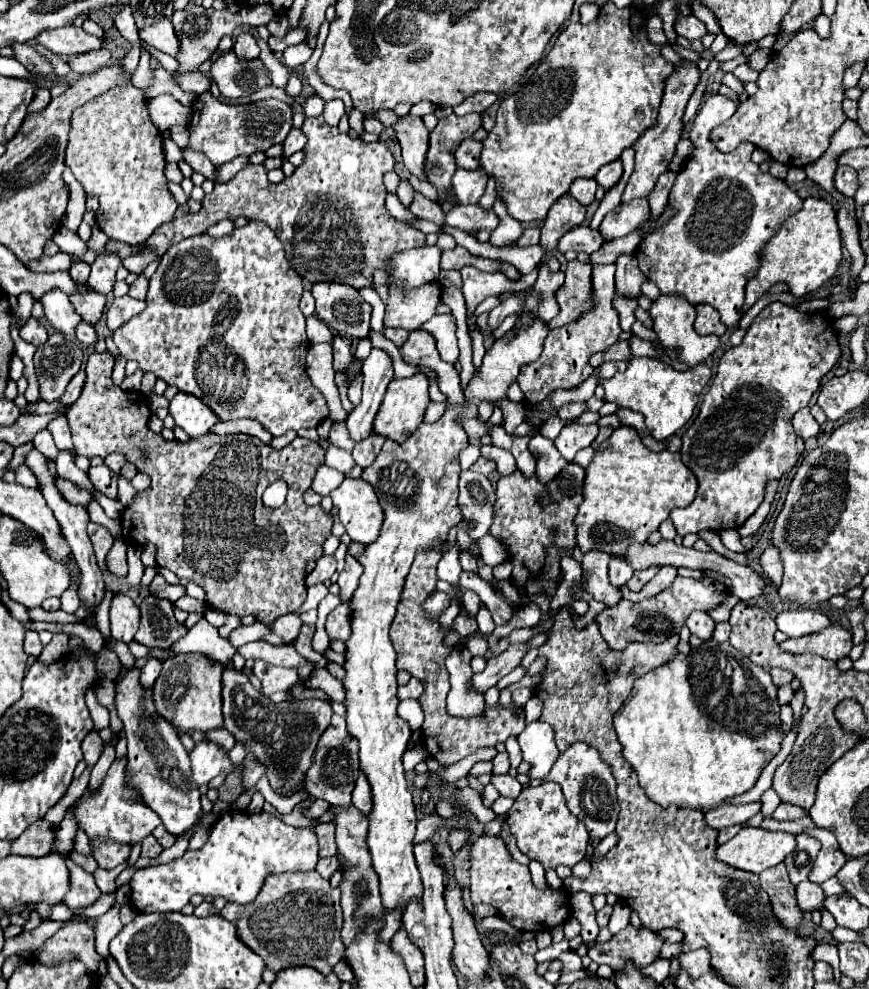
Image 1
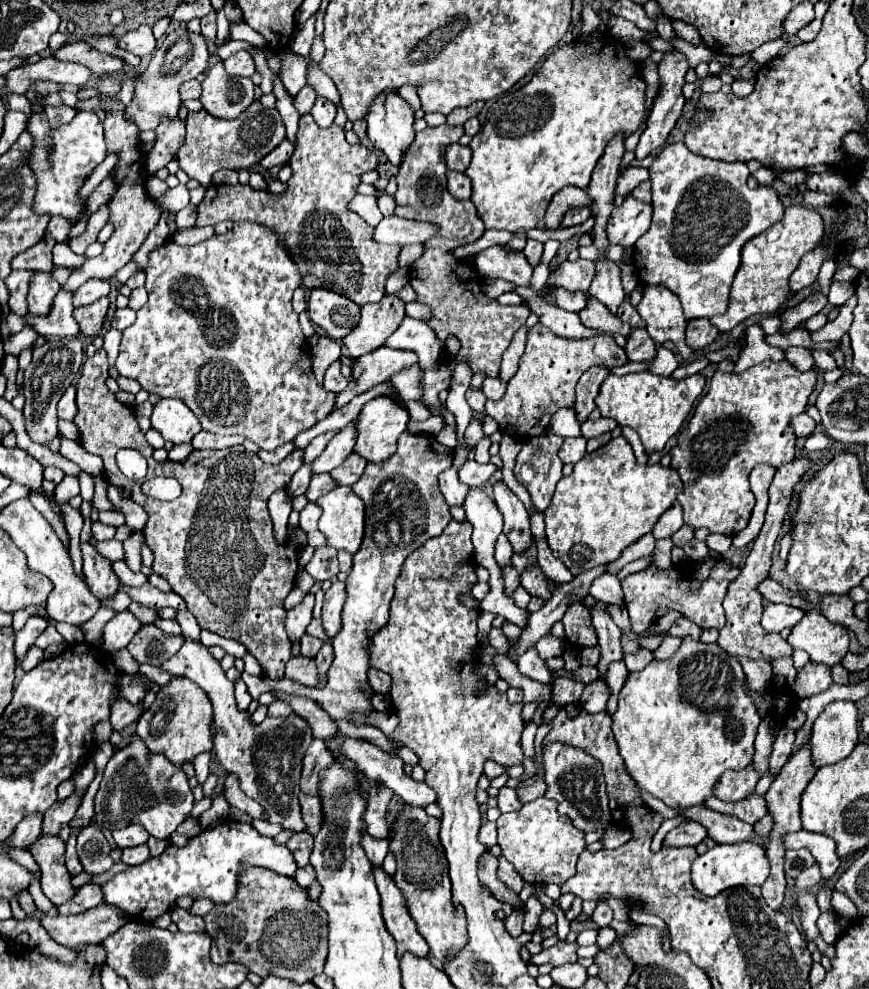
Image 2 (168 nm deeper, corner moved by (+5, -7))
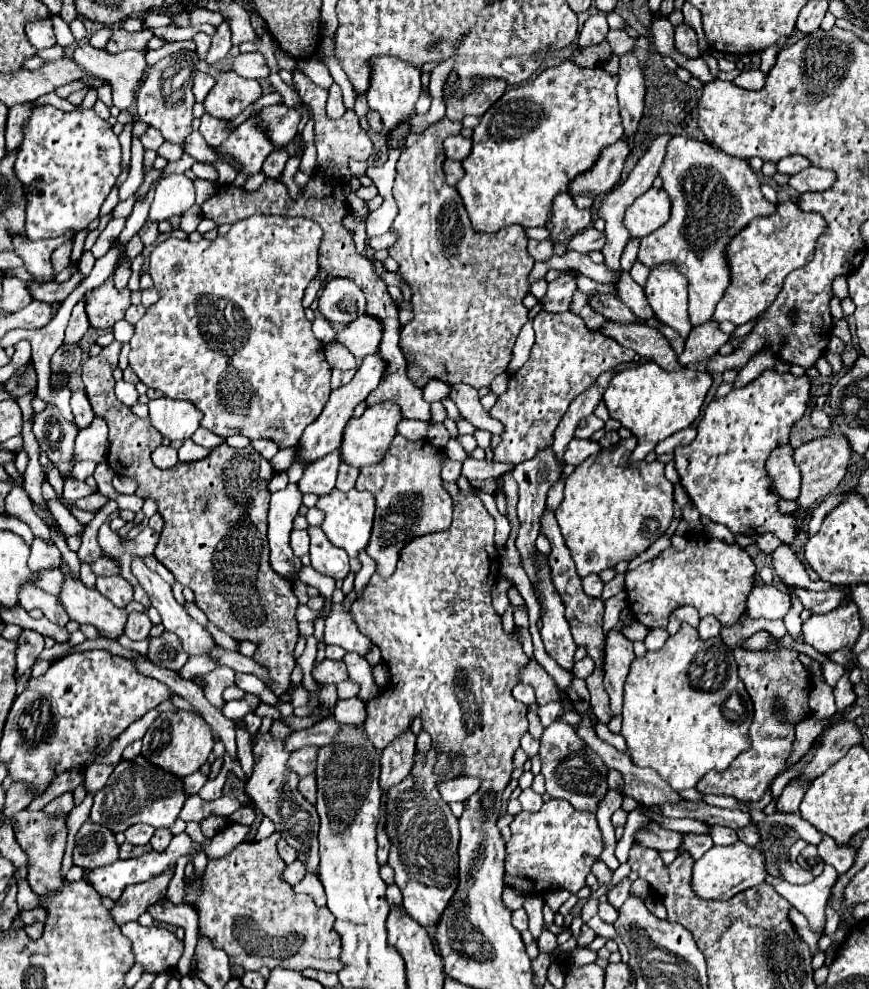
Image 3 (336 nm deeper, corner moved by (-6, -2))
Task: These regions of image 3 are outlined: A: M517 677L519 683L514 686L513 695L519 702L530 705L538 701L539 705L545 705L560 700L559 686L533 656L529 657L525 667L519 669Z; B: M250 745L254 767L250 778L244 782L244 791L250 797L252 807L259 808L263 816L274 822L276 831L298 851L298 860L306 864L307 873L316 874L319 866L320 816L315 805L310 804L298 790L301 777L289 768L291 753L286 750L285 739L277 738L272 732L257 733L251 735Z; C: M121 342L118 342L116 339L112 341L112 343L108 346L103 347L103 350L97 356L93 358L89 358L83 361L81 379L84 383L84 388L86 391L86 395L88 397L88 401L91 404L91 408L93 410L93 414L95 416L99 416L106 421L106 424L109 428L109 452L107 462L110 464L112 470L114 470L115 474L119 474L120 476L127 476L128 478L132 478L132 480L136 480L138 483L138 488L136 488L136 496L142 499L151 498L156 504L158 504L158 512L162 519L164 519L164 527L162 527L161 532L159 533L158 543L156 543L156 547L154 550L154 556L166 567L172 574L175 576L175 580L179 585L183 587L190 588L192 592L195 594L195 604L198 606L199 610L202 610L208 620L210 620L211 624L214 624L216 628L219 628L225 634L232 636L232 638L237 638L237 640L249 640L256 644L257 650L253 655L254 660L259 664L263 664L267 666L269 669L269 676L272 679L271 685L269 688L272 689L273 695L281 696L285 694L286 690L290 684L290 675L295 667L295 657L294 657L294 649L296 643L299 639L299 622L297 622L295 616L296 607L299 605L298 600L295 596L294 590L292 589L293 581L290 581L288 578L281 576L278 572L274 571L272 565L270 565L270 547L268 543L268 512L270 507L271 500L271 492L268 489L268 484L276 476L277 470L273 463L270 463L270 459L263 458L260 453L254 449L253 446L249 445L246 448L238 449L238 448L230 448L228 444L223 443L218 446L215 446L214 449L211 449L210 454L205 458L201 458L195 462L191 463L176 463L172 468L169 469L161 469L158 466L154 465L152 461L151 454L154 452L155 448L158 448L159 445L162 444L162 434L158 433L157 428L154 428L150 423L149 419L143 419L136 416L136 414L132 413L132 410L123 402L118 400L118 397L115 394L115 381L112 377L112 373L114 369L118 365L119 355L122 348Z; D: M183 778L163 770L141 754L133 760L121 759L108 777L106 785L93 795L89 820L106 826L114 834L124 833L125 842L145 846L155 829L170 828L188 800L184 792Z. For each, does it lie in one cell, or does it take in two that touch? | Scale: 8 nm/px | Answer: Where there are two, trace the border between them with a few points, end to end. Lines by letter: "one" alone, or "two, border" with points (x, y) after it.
A: two, border (519, 683), (531, 685), (536, 700)
B: one
C: one
D: two, border (154, 829), (147, 823), (138, 822), (128, 826), (122, 832)

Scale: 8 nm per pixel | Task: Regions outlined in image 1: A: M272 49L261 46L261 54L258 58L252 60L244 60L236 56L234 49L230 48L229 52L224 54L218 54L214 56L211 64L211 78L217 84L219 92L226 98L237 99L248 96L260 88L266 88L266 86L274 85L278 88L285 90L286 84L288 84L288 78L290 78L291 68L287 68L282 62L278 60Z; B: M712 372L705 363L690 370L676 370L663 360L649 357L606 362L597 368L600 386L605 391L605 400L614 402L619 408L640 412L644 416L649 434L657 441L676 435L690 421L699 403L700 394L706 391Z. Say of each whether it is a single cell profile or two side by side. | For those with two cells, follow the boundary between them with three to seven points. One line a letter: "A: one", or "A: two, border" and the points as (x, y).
A: two, border (259, 56), (259, 59), (268, 71), (268, 76), (272, 83)
B: two, border (629, 361), (624, 371), (619, 371), (601, 381)

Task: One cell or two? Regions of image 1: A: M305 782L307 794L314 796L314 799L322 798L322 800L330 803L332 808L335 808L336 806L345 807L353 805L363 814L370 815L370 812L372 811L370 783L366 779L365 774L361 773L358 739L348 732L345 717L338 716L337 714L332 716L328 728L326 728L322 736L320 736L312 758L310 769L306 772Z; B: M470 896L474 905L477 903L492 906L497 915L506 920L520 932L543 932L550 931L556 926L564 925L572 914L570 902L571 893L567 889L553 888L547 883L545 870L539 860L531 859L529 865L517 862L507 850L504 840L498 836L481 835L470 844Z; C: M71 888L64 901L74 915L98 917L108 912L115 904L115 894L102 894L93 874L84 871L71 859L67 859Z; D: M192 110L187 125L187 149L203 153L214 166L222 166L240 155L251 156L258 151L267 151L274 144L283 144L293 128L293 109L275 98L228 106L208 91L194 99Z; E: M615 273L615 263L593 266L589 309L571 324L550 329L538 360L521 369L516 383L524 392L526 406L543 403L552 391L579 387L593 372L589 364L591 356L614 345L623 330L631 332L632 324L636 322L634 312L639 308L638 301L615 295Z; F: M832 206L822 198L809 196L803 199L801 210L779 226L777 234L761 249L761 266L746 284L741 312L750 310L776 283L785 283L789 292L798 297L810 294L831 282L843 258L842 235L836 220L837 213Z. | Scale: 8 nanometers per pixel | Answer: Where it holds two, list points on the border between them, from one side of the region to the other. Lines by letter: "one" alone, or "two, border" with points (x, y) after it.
A: two, border (360, 772), (351, 794), (351, 802), (353, 804)
B: two, border (528, 865), (533, 883), (537, 887), (543, 887), (547, 884)
C: two, border (102, 895), (87, 907), (73, 911)
D: one
E: two, border (615, 295), (612, 299), (612, 304), (617, 311), (619, 326), (622, 330)
F: one

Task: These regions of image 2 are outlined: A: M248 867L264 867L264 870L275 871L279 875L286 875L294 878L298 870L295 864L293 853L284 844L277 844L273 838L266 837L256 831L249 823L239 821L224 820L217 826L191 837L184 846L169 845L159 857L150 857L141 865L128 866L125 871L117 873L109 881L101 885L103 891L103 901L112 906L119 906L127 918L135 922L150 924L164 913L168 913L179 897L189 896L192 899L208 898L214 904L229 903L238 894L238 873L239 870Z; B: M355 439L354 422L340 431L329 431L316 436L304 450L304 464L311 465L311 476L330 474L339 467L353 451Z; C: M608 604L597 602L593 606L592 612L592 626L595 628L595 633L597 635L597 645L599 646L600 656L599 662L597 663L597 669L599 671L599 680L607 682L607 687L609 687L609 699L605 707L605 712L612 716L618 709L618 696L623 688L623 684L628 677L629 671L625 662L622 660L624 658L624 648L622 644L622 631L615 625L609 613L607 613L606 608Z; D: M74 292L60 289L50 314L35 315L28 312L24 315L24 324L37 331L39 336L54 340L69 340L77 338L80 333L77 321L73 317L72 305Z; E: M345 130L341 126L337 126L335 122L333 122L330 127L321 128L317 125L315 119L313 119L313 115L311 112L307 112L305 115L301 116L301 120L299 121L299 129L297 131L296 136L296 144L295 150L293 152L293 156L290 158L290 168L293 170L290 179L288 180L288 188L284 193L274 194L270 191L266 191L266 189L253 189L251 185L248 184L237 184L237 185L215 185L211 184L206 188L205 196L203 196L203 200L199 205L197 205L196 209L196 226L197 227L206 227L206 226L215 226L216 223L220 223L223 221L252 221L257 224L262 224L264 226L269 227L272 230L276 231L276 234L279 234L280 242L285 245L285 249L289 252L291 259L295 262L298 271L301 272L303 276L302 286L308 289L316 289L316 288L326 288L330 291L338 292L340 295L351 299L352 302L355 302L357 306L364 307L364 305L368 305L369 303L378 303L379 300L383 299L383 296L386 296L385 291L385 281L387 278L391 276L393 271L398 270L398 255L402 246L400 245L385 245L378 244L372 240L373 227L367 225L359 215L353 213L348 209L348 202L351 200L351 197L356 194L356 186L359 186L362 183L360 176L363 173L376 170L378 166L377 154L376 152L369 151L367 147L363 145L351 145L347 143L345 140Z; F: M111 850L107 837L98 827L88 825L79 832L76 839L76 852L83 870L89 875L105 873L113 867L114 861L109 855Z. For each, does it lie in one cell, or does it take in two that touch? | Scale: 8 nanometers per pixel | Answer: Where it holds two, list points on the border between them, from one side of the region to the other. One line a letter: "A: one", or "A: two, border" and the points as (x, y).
A: one
B: two, border (339, 431), (324, 448), (309, 463)
C: two, border (622, 660), (615, 660), (607, 668), (606, 680)
D: one
E: one
F: one

